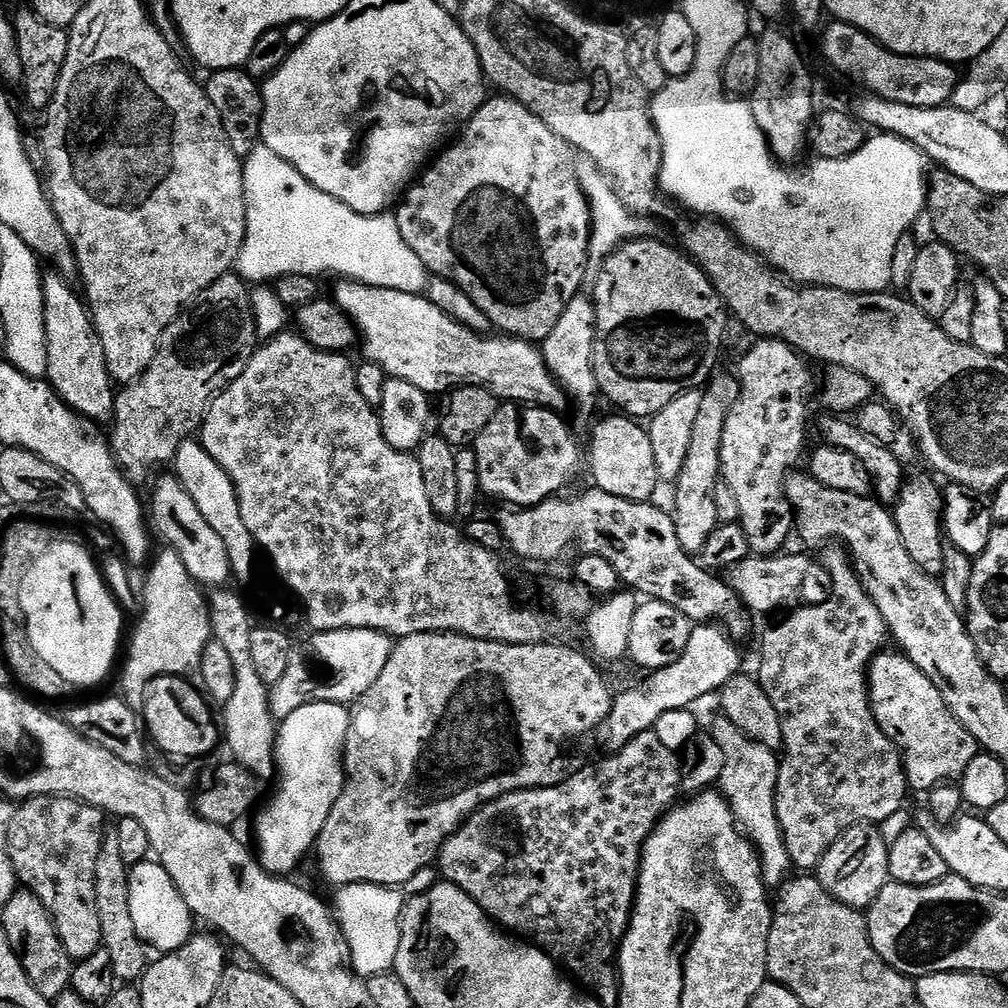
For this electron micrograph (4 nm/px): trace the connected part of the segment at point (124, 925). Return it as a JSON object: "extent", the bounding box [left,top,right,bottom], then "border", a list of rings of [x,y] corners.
{"extent":[94,831,150,982],"border":[[[109,831],[98,854],[98,866],[94,866],[94,898],[98,922],[102,926],[102,946],[110,954],[110,966],[120,982],[139,981],[150,963],[149,949],[140,940],[130,914],[129,869],[130,866],[122,862],[122,853],[118,850],[118,834]]]}

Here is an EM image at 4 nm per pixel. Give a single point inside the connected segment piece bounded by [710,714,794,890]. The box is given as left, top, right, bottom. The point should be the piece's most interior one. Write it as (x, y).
(749, 778)

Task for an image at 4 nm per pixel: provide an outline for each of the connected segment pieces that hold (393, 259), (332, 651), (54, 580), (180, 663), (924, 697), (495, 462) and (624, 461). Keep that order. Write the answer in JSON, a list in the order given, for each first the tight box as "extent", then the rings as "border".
[{"extent":[235,142,430,295],"border":[[[263,142],[242,163],[247,230],[235,266],[241,279],[254,284],[294,274],[317,278],[332,274],[403,293],[421,295],[427,289],[430,273],[418,254],[406,246],[395,215],[359,216],[302,178],[290,162],[278,158]]]},{"extent":[268,628,394,721],"border":[[[369,628],[317,632],[311,638],[313,646],[316,647],[316,660],[324,667],[324,677],[321,680],[312,680],[311,674],[300,666],[286,670],[282,682],[271,685],[268,693],[270,710],[277,721],[290,718],[294,710],[314,702],[345,706],[355,704],[358,698],[362,698],[362,694],[366,694],[366,690],[370,690],[370,686],[374,686],[374,682],[378,682],[386,662],[390,662],[390,654],[394,647],[393,637]]]},{"extent":[20,540,125,689],"border":[[[64,540],[61,544],[60,541],[53,542],[46,554],[29,566],[20,584],[22,623],[28,629],[28,637],[38,658],[42,658],[42,662],[46,662],[46,666],[51,666],[57,674],[62,674],[73,689],[92,688],[107,678],[116,660],[116,647],[120,644],[125,616],[100,575],[93,553],[81,544],[75,544],[72,540]]]},{"extent":[122,547,213,680],"border":[[[165,547],[163,551],[155,553],[147,569],[148,585],[144,592],[142,588],[144,613],[128,648],[128,664],[122,668],[128,680],[148,680],[148,676],[156,676],[156,672],[200,672],[202,650],[206,650],[209,640],[213,639],[205,589],[197,584],[190,570],[186,570],[174,549]]]},{"extent":[868,651,978,794],"border":[[[881,651],[868,666],[868,700],[872,703],[872,716],[880,729],[892,739],[894,746],[900,749],[909,789],[913,793],[928,794],[942,782],[959,781],[970,762],[978,755],[978,745],[970,730],[966,730],[966,726],[954,718],[938,686],[934,686],[934,682],[930,682],[930,678],[926,678],[926,674],[922,674],[922,670],[918,670],[918,666],[914,666],[907,656],[888,651]]]},{"extent":[474,402,582,508],"border":[[[504,402],[486,430],[478,434],[474,449],[477,454],[477,482],[486,497],[504,500],[505,505],[533,508],[543,500],[553,499],[572,479],[582,464],[582,448],[576,445],[572,432],[559,411]]]},{"extent":[586,415,661,502],"border":[[[615,415],[602,421],[592,432],[592,446],[586,450],[587,463],[589,460],[592,466],[591,483],[606,494],[614,494],[614,498],[634,502],[651,501],[661,478],[658,466],[654,466],[654,449],[648,429],[639,419]]]}]

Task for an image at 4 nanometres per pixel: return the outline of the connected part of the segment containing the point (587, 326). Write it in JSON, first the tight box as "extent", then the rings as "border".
{"extent":[542,294,600,420],"border":[[[581,294],[562,310],[562,318],[558,318],[554,330],[542,342],[544,361],[548,371],[552,373],[560,387],[564,389],[567,399],[576,403],[580,416],[588,420],[596,408],[596,400],[600,396],[600,387],[594,374],[592,355],[594,354],[594,338],[596,337],[596,306],[587,295]]]}

